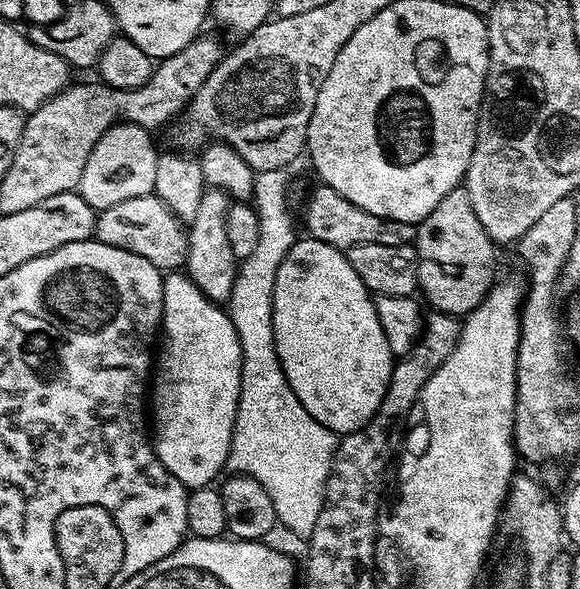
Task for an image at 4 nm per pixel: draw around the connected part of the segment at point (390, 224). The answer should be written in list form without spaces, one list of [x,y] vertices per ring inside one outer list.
[[[321,183],[318,186],[305,205],[304,230],[316,241],[322,241],[342,251],[347,251],[359,243],[384,243],[386,247],[399,247],[413,245],[416,242],[416,224],[399,223],[395,219],[383,219],[379,215],[371,215],[371,211],[363,211],[363,207],[355,207],[351,199],[343,199],[343,195],[339,195],[329,185]]]

